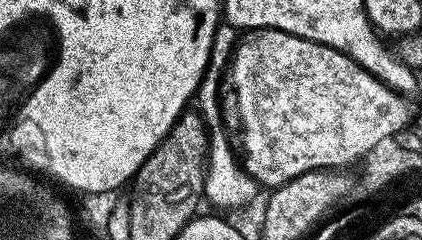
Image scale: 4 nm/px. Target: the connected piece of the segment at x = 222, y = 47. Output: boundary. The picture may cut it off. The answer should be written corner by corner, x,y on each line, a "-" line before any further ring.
219,23
216,34
212,38
212,50
208,58
208,66
202,75
202,81
198,84
196,93
196,108
201,113
209,131
209,153
206,157
205,165
205,199
210,199
212,203
223,210
231,210
245,206
246,203
255,199
257,192
260,192
260,185
247,174
232,147
232,140
226,137
226,132
221,128
222,112
218,109
220,101
220,89
224,83
224,73
230,63
230,57
234,55
234,45
236,43
236,30
228,23

